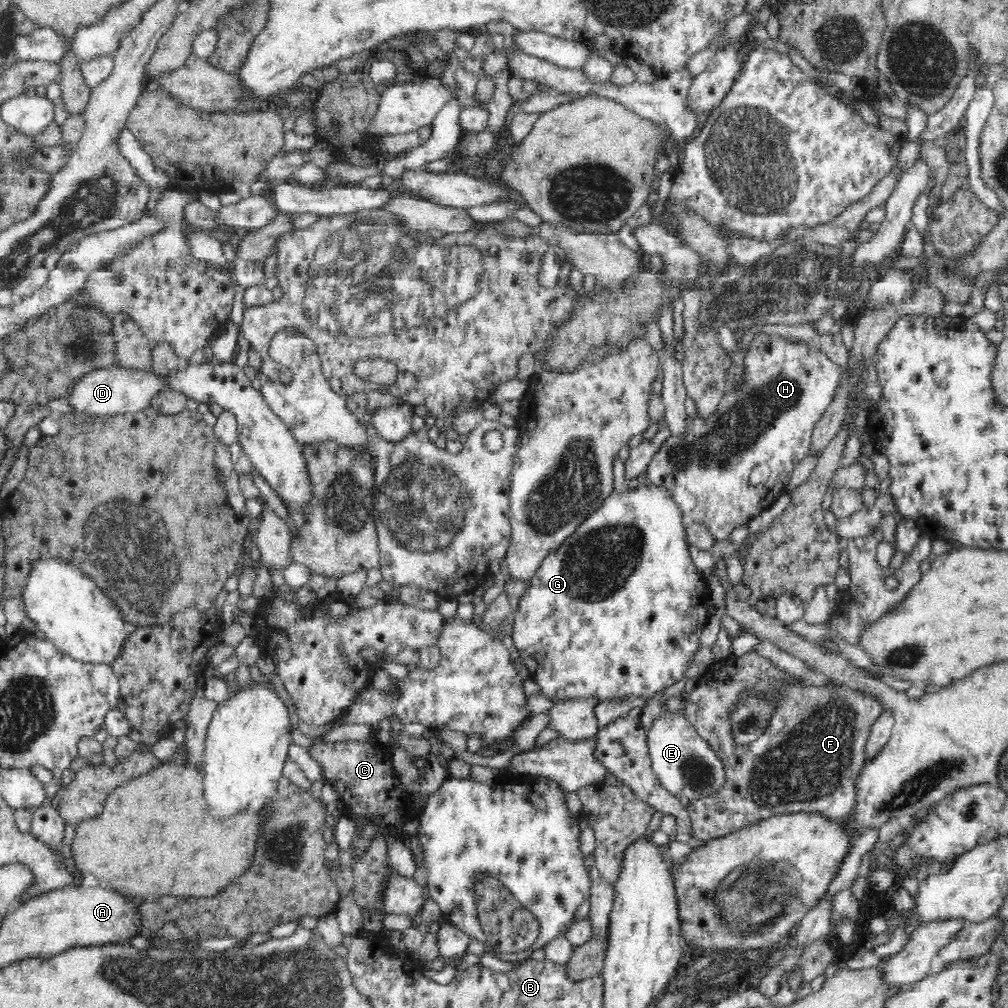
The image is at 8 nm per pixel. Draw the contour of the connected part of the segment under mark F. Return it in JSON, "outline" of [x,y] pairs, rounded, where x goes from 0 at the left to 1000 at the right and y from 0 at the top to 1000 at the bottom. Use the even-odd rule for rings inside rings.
{"outline":[[[747,644],[736,651],[728,651],[728,655],[722,657],[709,656],[692,680],[694,683],[702,683],[702,690],[698,694],[700,700],[696,700],[698,708],[681,710],[716,757],[718,776],[708,788],[694,789],[684,794],[682,806],[686,811],[689,831],[700,835],[710,833],[768,808],[812,805],[820,812],[833,813],[840,811],[850,800],[850,774],[855,769],[860,732],[867,716],[882,704],[875,693],[825,672],[821,672],[821,679],[808,681],[790,669],[774,665],[770,659],[766,659],[764,653]],[[740,692],[764,692],[767,705],[763,708],[758,726],[748,736],[737,740],[730,735],[726,708]]]}

